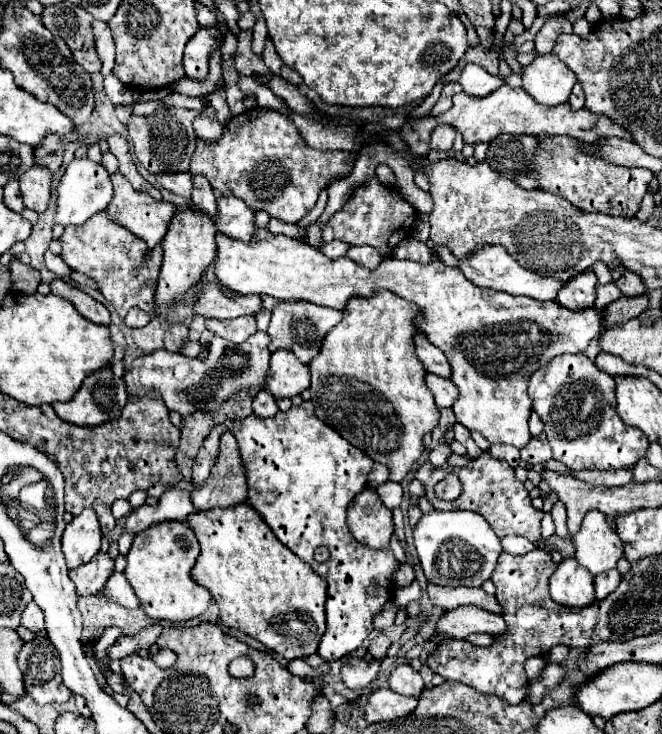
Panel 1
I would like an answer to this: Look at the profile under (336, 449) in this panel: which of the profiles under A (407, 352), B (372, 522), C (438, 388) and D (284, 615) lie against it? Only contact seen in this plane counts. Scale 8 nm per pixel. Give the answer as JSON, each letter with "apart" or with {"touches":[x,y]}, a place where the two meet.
{"A":{"touches":[339,433]},"B":{"touches":[349,528]},"C":"apart","D":{"touches":[299,559]}}

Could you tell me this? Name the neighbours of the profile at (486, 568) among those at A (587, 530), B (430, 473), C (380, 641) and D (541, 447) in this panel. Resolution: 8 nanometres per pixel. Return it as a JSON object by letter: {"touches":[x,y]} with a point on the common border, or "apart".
{"A":"apart","B":{"touches":[477,513]},"C":"apart","D":"apart"}

